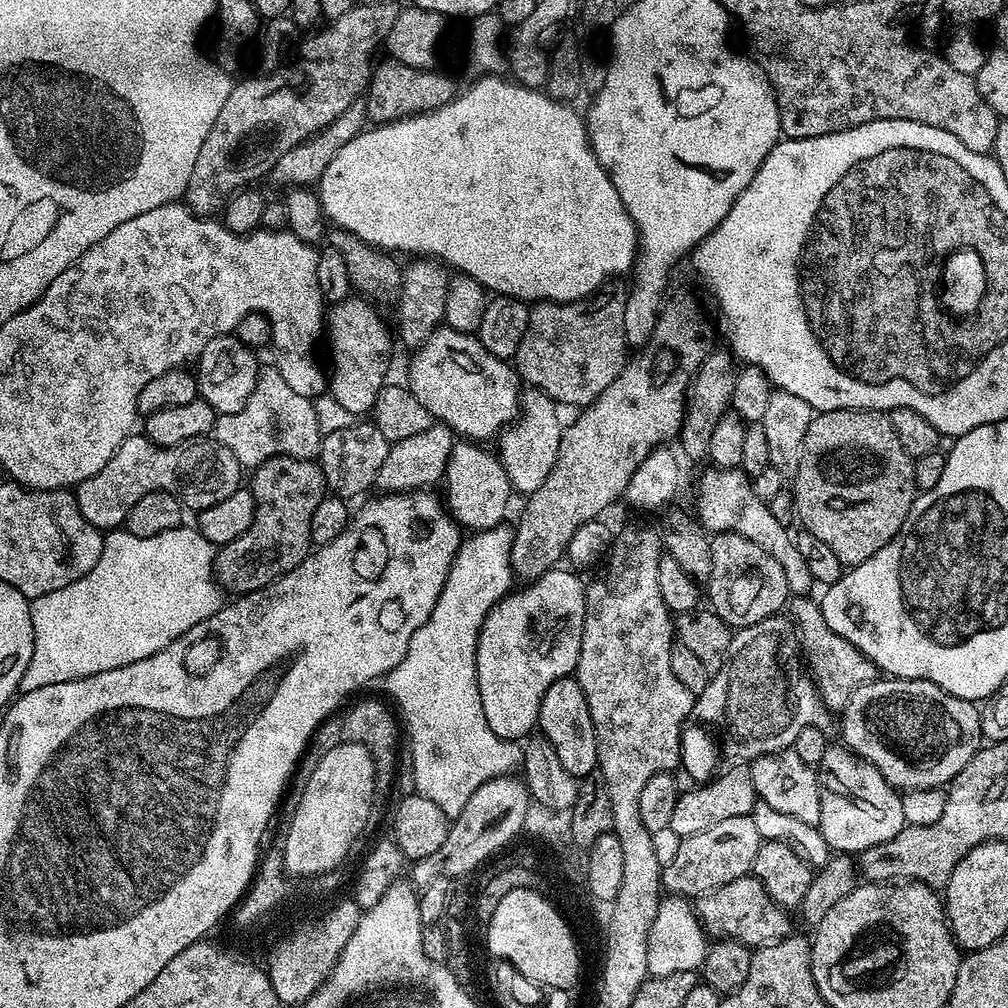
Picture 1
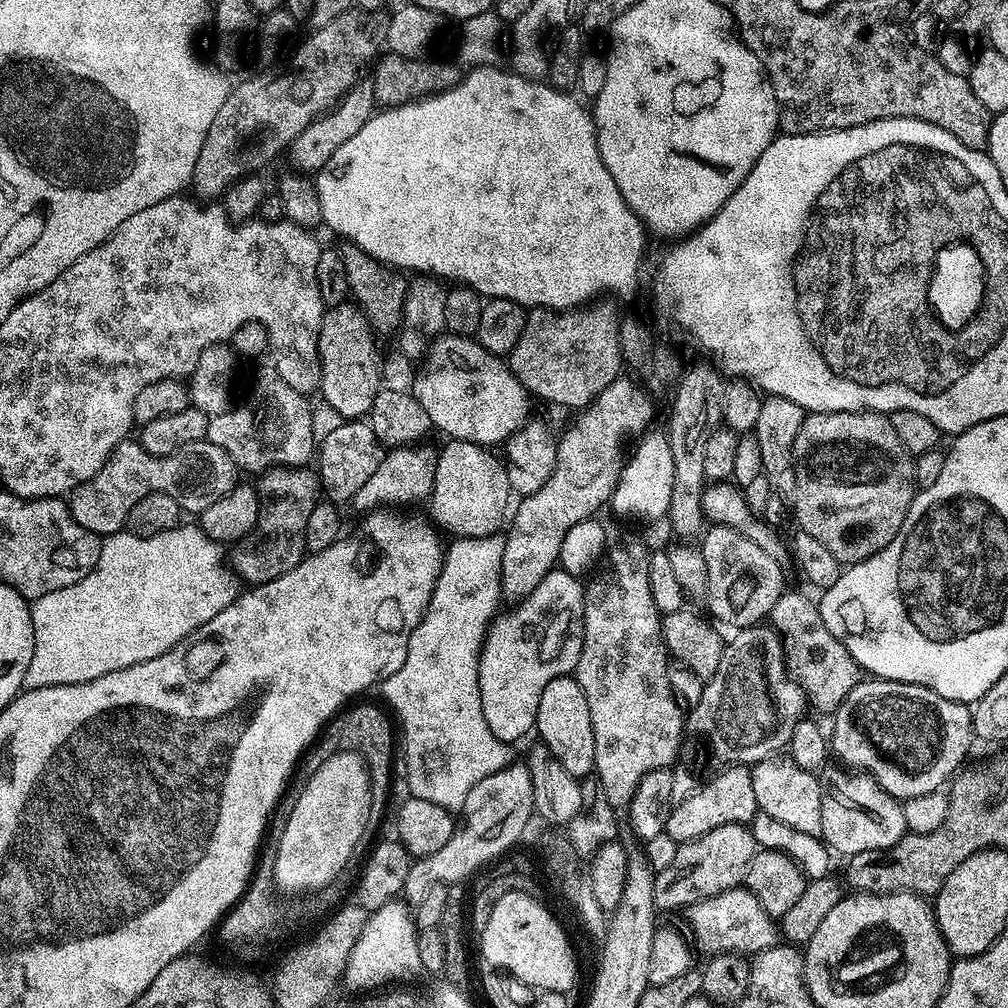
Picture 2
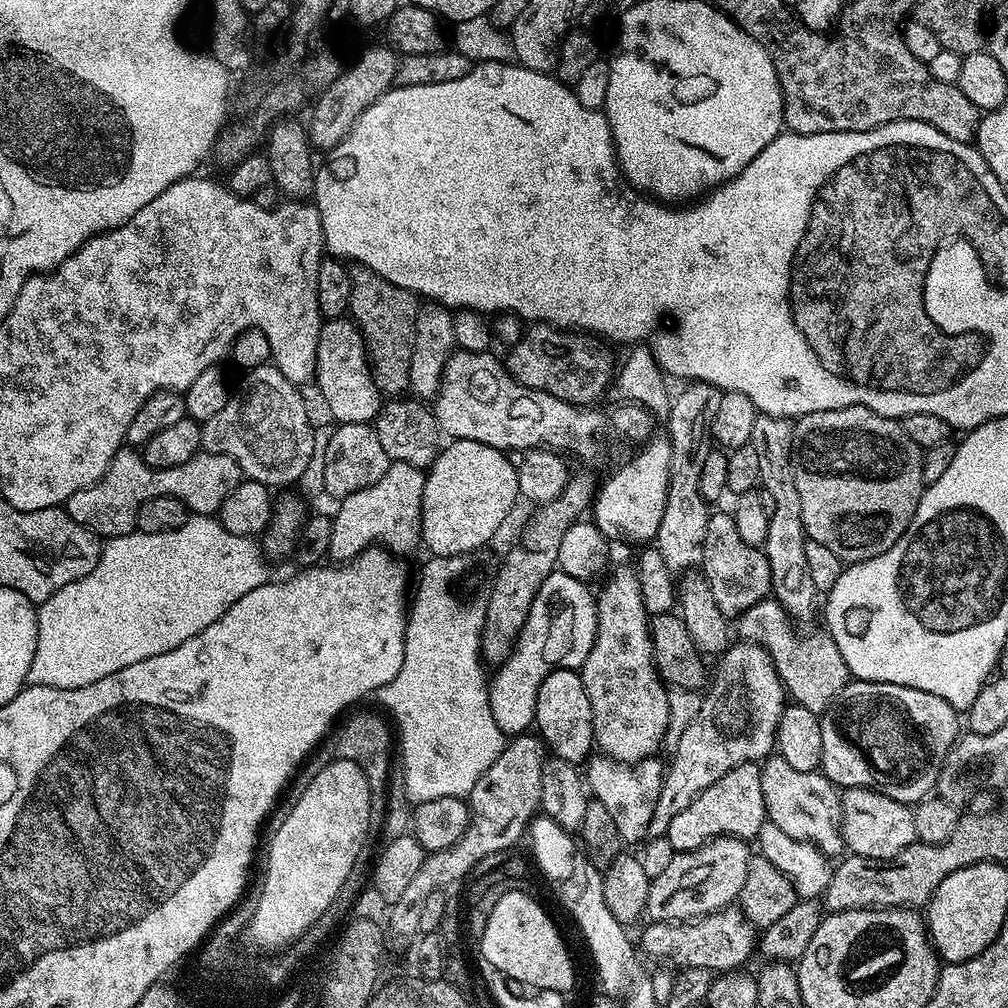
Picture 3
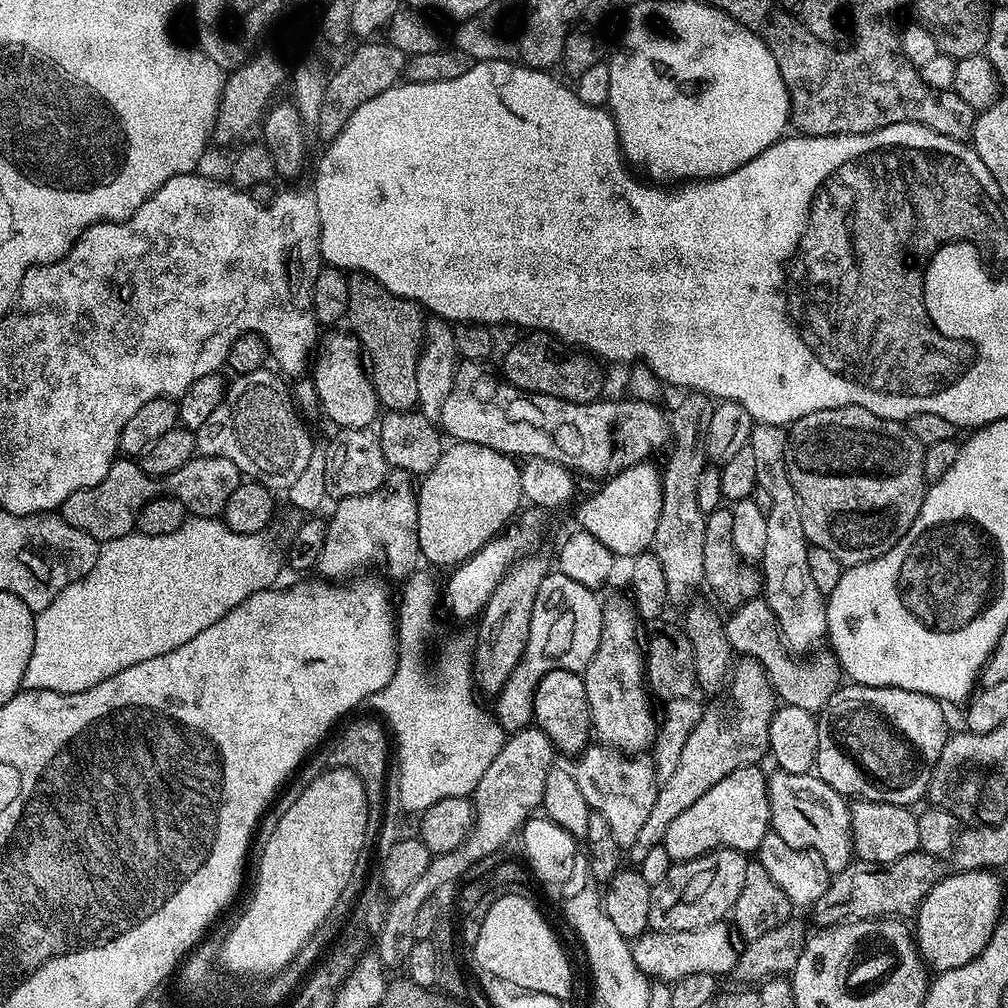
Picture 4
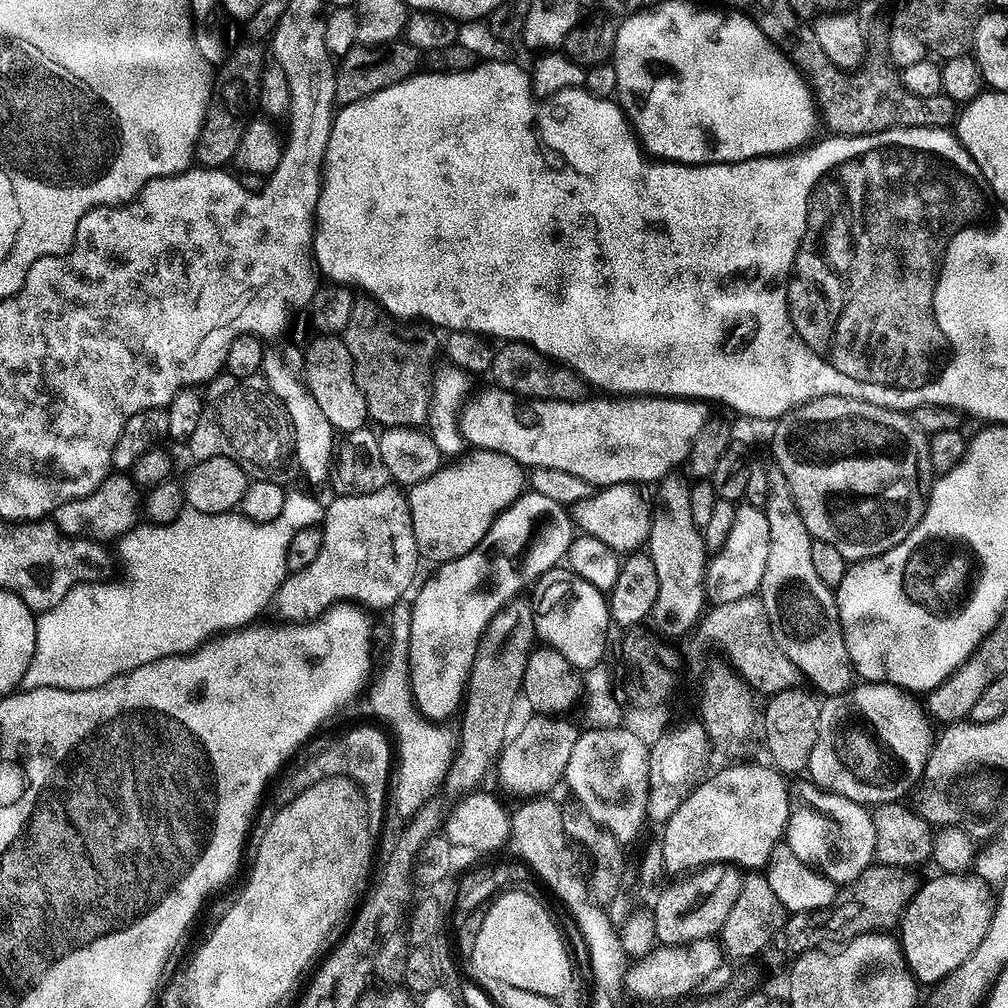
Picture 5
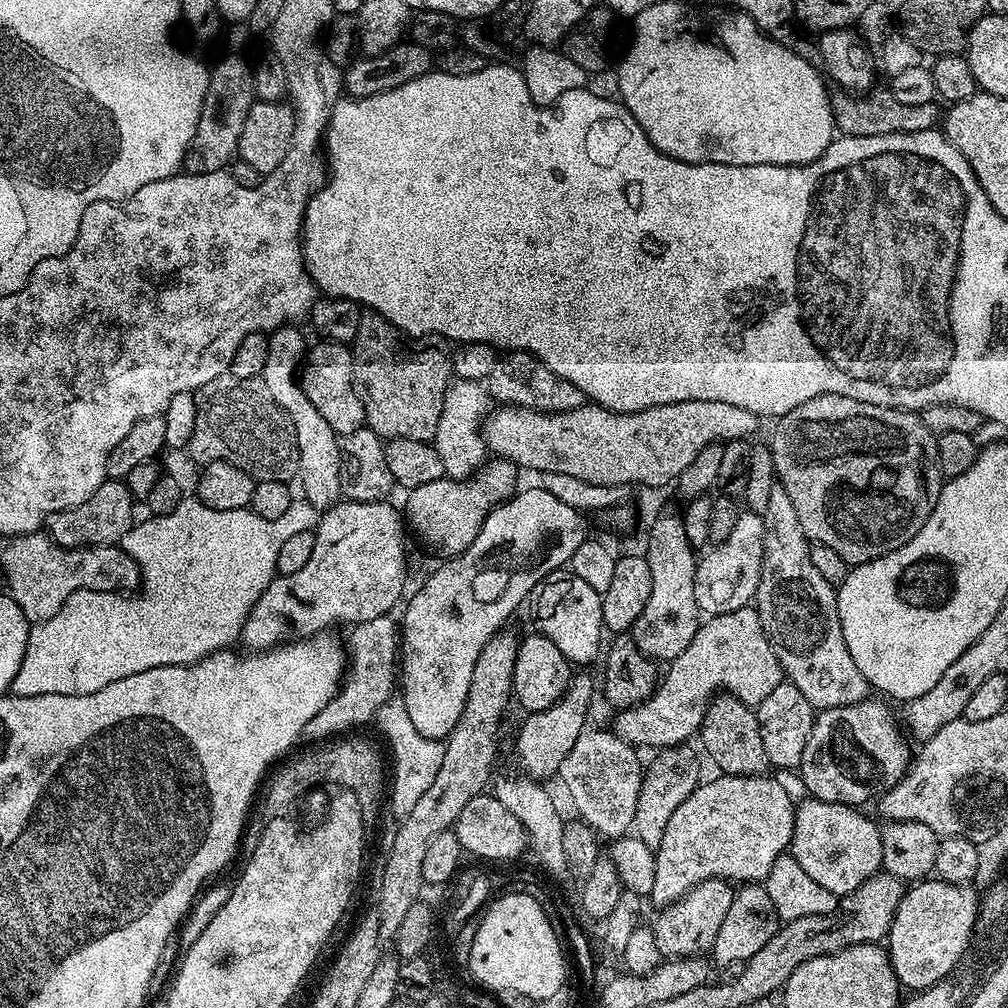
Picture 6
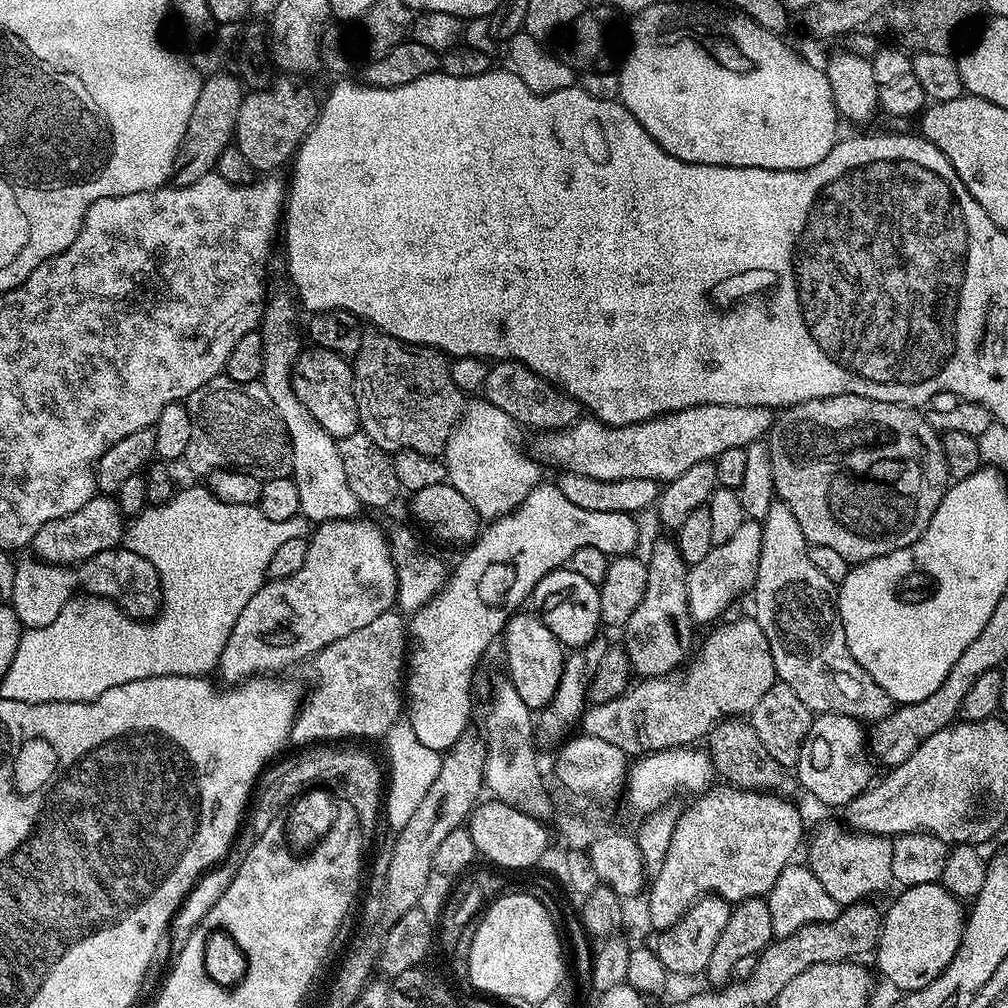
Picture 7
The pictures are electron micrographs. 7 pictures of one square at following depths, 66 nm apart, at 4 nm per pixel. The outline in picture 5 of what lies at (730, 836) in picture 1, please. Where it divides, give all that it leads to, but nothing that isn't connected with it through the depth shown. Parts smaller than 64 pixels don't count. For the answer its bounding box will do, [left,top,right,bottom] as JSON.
[650,864,744,945]

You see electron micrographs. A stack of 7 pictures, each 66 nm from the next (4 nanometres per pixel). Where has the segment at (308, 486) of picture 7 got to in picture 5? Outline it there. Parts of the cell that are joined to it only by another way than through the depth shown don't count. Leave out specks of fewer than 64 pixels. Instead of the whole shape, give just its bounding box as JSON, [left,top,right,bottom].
[262,351,338,484]

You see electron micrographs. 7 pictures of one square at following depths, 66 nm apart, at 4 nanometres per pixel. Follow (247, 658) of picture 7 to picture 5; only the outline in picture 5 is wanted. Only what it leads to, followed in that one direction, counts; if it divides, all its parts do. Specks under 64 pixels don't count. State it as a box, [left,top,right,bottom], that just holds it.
[274,482,422,622]

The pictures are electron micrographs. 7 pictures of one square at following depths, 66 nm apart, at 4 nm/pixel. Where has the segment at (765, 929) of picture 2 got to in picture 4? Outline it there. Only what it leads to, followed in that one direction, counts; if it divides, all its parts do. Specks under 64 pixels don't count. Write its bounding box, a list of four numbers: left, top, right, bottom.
[631,922,738,982]

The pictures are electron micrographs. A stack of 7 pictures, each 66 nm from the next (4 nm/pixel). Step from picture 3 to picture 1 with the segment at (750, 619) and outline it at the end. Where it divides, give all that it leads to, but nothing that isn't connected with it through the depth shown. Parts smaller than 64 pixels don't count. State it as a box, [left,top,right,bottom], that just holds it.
[786,595,877,710]

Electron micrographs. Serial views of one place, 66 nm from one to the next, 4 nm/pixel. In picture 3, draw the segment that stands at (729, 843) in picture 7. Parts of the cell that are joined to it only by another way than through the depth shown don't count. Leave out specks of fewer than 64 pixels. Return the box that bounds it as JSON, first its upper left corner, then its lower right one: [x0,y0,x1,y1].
[667,762,768,852]

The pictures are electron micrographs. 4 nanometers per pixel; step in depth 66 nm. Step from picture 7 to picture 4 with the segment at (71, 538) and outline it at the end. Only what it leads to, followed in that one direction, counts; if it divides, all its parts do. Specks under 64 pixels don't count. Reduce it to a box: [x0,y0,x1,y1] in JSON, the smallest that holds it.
[58,458,165,542]

